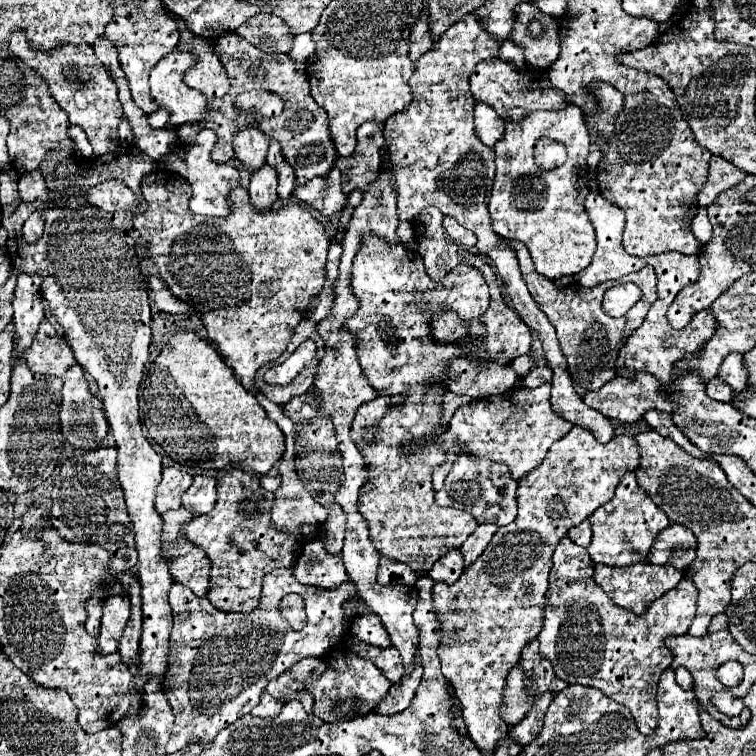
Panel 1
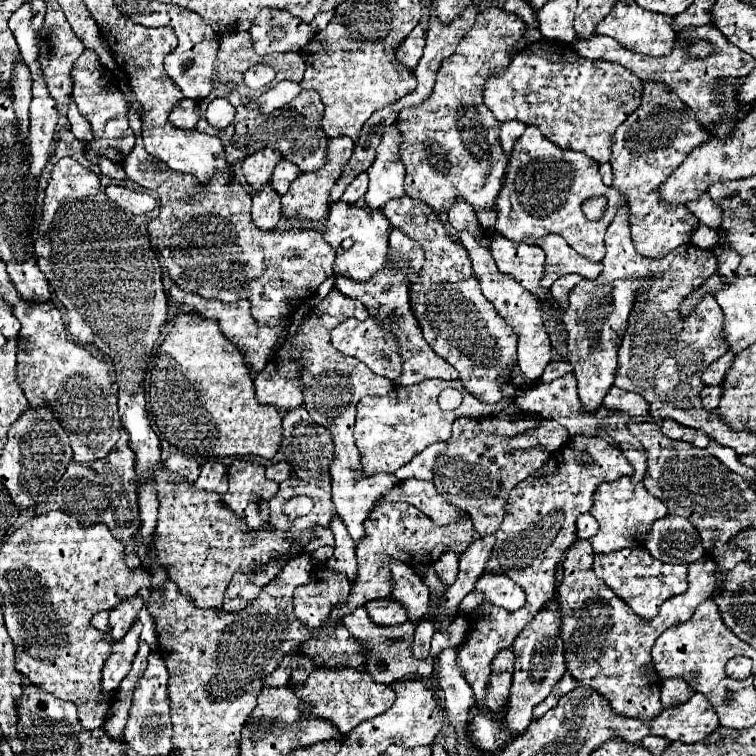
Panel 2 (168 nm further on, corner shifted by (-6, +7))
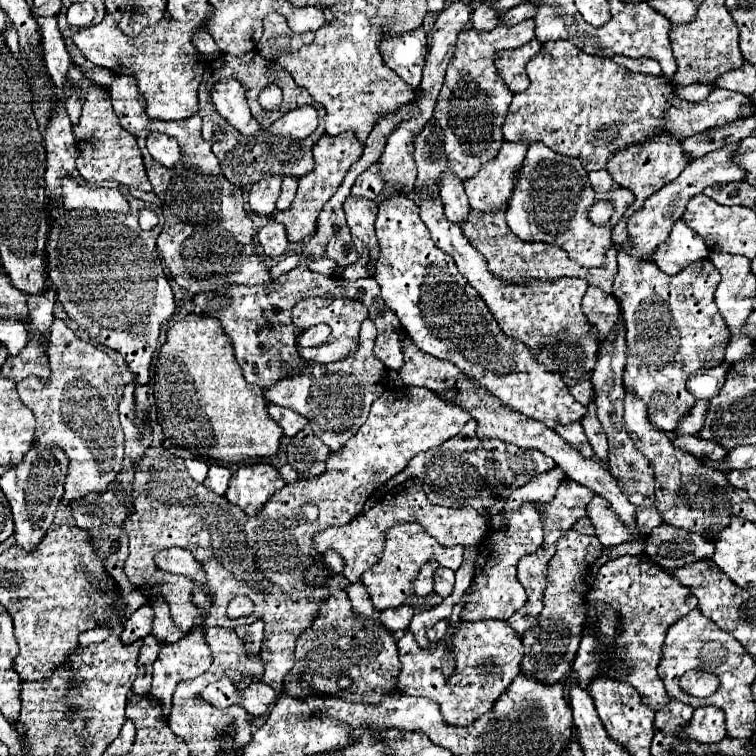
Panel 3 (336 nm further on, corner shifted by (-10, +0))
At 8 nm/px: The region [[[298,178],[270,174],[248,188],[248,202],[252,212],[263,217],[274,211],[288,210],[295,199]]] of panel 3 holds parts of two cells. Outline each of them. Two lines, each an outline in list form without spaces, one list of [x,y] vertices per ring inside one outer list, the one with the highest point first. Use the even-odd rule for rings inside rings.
[[[278,174],[263,176],[261,180],[250,185],[248,202],[252,212],[261,217],[272,215],[276,211],[281,185],[282,176]]]
[[[283,176],[279,199],[276,202],[276,211],[288,210],[295,199],[298,188],[298,178]]]

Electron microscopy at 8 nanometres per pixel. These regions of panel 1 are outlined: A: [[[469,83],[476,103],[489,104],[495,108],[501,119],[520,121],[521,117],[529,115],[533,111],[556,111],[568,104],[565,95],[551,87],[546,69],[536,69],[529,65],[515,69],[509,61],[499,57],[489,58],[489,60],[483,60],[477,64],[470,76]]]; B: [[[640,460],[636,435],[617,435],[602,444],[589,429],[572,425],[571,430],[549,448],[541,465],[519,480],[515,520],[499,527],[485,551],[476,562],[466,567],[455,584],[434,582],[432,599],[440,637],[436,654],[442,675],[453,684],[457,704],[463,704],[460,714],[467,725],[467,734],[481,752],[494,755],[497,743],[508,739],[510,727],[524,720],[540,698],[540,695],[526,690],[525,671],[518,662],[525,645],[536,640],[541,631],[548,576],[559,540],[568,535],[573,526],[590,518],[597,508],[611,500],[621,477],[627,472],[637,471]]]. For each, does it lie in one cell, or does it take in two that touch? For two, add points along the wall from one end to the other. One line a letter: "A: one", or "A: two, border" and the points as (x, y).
A: one
B: two, border (518, 663), (508, 672), (499, 710), (500, 717), (509, 727)

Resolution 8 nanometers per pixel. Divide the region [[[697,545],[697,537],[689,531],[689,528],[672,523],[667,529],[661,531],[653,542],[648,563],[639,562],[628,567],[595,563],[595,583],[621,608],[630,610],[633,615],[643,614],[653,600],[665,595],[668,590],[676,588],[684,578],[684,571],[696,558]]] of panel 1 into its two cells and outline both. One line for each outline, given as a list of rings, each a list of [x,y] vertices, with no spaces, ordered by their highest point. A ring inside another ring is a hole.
[[[672,523],[667,529],[661,531],[653,542],[648,563],[670,565],[685,571],[696,558],[697,545],[697,537],[689,531],[689,528]]]
[[[595,563],[594,580],[607,596],[621,606],[633,612],[633,615],[640,615],[649,608],[649,605],[665,595],[665,592],[676,588],[677,584],[684,578],[684,571],[670,565],[654,565],[651,563],[635,563],[628,567],[608,566]]]

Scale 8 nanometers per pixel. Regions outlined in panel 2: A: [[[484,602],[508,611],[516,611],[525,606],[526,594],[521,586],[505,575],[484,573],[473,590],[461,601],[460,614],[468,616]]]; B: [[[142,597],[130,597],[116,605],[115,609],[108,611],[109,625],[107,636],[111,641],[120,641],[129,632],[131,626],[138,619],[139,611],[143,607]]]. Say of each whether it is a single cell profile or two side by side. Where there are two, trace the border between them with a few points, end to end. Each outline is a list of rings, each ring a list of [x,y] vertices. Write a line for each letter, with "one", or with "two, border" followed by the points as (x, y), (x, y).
A: one
B: one

